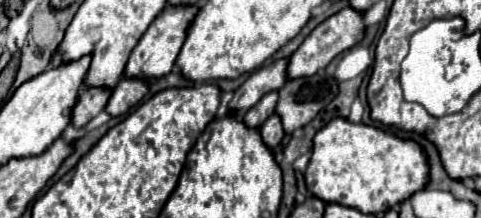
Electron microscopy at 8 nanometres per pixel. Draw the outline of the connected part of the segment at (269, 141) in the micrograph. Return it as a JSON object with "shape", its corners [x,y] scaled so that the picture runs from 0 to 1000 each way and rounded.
{"shape":[[[565,523],[565,532],[545,569],[541,606],[545,606],[545,642],[553,651],[553,670],[557,670],[557,679],[574,679],[574,670],[586,651],[586,633],[590,633],[590,587],[586,587],[582,532],[578,532],[578,523]]]}

